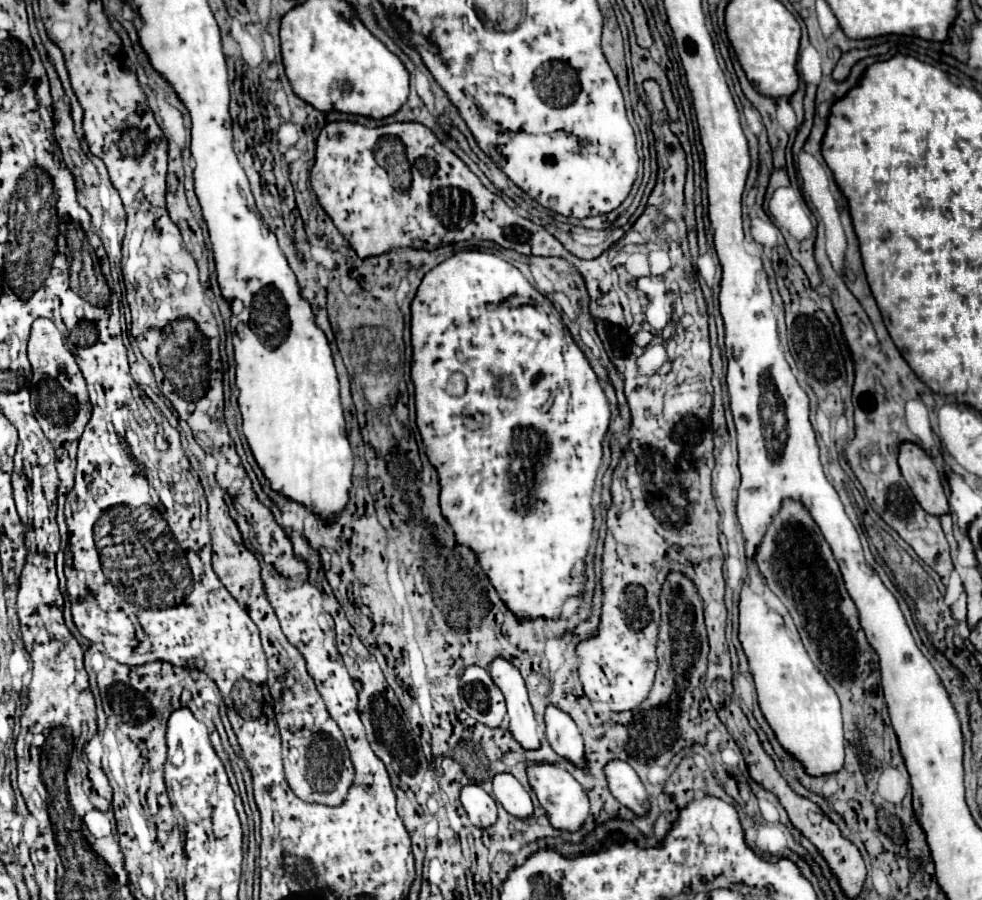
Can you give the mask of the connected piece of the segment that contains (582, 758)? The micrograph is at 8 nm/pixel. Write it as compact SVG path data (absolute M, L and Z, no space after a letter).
M556 707L546 709L546 737L558 757L570 761L580 769L588 769L582 735L568 713Z

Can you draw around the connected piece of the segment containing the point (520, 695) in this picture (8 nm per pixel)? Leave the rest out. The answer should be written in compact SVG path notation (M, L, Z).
M498 657L490 667L490 677L506 697L510 735L520 743L522 749L538 749L538 725L520 671L506 659Z

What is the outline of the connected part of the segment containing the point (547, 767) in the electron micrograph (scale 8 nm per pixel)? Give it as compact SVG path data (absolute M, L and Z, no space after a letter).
M550 763L530 765L528 779L530 779L532 791L536 793L542 809L548 813L550 825L554 829L578 831L584 825L584 821L588 817L588 797L586 797L584 789L580 787L580 783L566 769L560 769L558 765L550 765Z

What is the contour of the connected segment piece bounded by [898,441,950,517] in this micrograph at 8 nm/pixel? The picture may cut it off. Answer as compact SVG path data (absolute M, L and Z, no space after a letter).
M902 441L898 447L898 465L924 511L936 517L950 511L940 473L932 457L920 445L912 441Z

